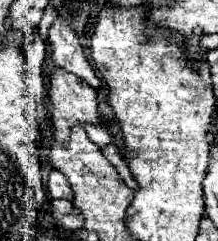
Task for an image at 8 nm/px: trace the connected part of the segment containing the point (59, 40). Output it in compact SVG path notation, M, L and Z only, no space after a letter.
M58 17L54 21L54 25L50 27L50 33L48 33L48 43L52 47L52 61L56 67L60 67L68 73L74 73L78 79L82 79L96 91L102 89L102 83L96 77L94 69L90 67L74 29L68 27L68 19Z

